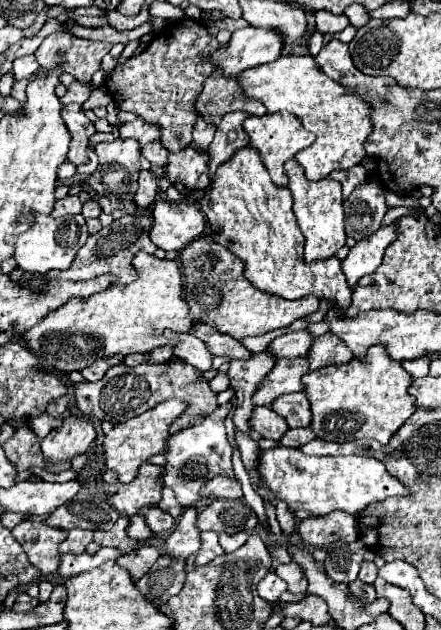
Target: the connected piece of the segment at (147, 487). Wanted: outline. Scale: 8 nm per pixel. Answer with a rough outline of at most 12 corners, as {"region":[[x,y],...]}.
{"region":[[141,464],[135,480],[121,484],[101,474],[117,486],[105,498],[121,516],[139,514],[161,500],[161,466]]}

